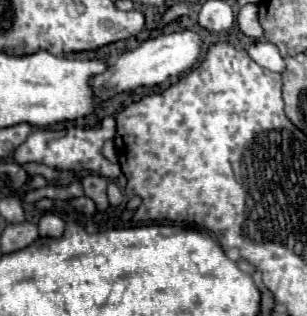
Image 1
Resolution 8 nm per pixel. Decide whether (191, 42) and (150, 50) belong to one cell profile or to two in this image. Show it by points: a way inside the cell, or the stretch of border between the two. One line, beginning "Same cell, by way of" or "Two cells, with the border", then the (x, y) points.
Same cell, by way of (148, 58)

